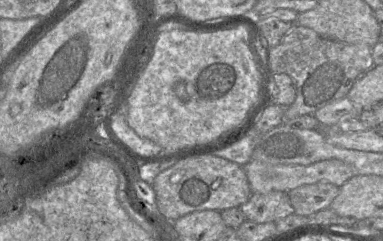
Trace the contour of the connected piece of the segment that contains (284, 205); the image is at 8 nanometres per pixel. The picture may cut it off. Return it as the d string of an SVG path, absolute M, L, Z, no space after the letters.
M283 191L252 193L239 209L246 220L255 223L276 222L294 213L288 193Z

